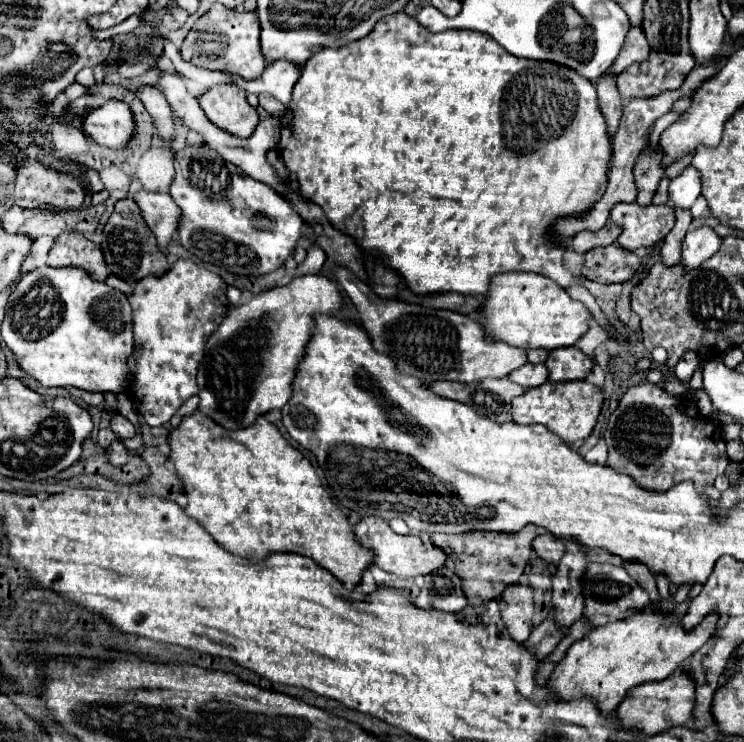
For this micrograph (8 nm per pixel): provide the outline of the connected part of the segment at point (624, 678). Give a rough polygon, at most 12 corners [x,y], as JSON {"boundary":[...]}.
{"boundary":[[636,612],[574,642],[548,684],[614,712],[630,688],[664,680],[708,642]]}

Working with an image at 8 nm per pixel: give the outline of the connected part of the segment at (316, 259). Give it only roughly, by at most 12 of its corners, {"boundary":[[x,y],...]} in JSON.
{"boundary":[[318,244],[308,248],[306,260],[298,266],[296,276],[320,272],[324,250]]}

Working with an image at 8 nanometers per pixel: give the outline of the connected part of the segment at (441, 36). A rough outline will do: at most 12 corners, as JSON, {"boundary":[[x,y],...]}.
{"boundary":[[404,10],[302,66],[300,192],[414,294],[578,282],[596,86]]}

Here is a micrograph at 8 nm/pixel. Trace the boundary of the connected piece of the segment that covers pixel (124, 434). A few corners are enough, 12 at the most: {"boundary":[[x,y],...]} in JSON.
{"boundary":[[114,414],[110,428],[118,438],[126,440],[136,434],[130,420]]}

